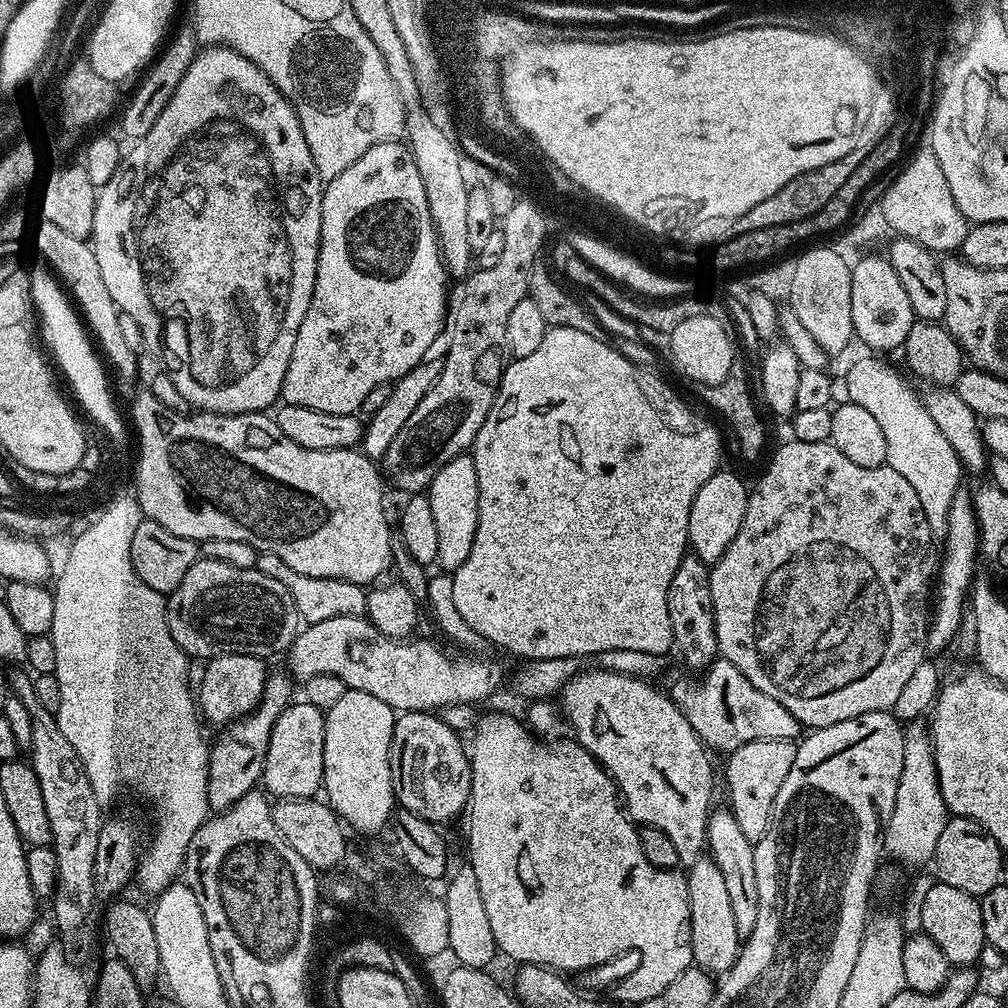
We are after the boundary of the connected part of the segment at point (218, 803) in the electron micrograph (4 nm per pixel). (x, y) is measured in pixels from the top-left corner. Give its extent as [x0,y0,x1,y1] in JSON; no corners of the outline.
[208,671,294,809]

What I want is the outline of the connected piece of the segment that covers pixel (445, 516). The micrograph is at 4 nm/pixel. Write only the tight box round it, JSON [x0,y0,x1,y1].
[426,454,478,570]

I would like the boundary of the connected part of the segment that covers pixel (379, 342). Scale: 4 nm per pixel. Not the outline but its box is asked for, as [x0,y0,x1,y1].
[280,140,450,416]

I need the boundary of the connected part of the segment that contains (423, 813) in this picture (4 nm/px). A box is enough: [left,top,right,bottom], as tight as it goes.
[388,712,472,826]

